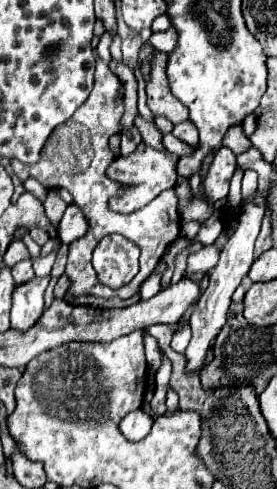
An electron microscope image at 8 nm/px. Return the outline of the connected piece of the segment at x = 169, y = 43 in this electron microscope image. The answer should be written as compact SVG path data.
M170 27L170 29L162 31L162 33L152 33L150 39L148 39L148 43L150 43L152 47L156 47L158 51L170 53L170 51L176 47L176 37L178 37L176 31Z

